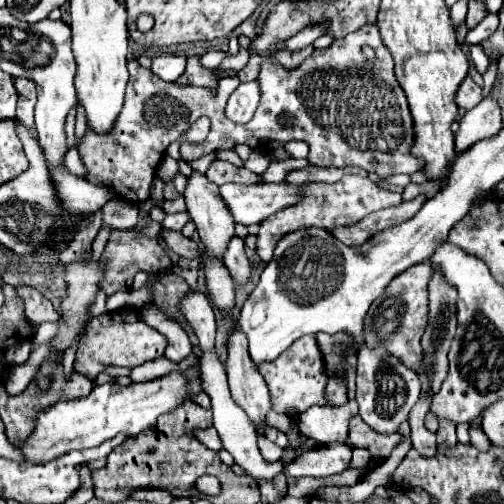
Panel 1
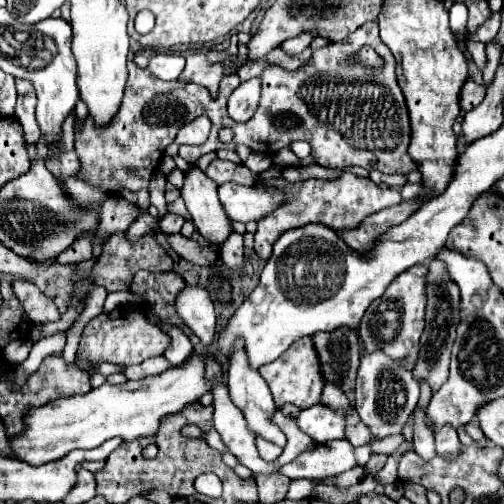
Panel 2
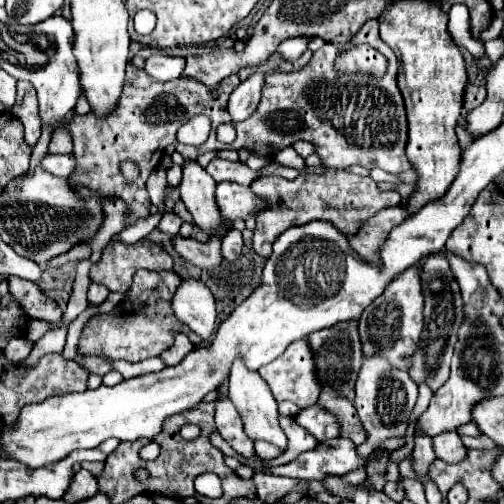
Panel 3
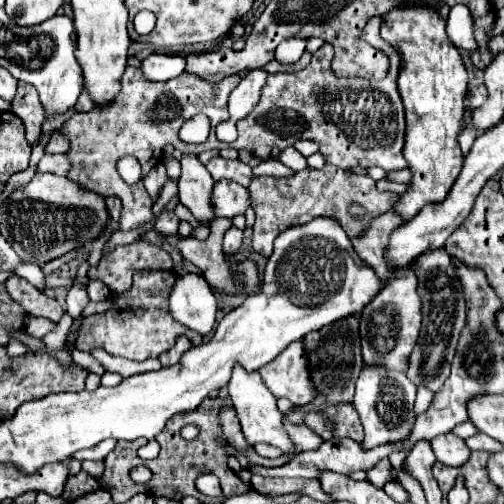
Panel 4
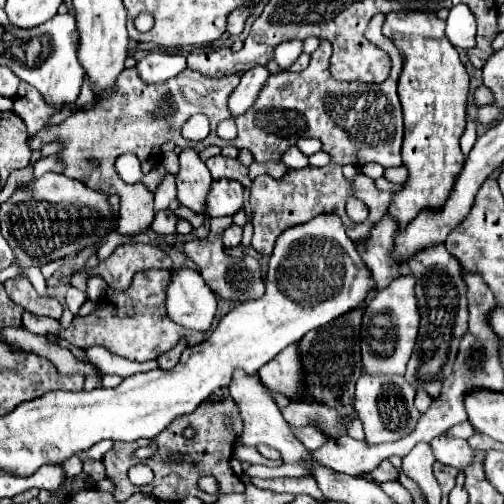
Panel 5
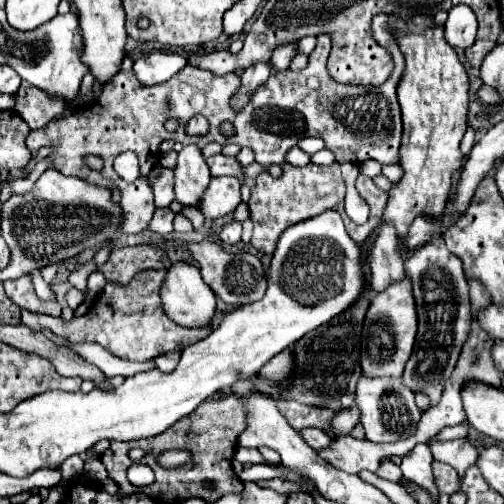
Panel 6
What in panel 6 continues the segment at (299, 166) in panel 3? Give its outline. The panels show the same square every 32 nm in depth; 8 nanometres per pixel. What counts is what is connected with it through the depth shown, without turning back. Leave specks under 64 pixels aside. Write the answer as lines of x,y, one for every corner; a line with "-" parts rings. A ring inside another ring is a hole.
294,146
294,148
286,154
286,162
294,164
294,166
306,166
306,164
310,162
310,154
308,154
308,152
304,152
302,148

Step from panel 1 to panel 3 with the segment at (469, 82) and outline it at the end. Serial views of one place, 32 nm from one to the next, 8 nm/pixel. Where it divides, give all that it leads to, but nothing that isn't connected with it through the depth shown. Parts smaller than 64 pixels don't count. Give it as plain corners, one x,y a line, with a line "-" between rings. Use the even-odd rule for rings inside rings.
468,86
464,94
464,108
472,110
478,108
486,100
486,88
484,86

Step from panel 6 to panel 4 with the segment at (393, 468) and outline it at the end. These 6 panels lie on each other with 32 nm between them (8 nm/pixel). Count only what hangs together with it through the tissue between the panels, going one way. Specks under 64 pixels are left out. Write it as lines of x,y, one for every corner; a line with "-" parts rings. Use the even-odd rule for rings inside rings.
388,458
380,460
372,470
367,472
367,480
376,484
377,488
382,488
386,482
392,478
392,464

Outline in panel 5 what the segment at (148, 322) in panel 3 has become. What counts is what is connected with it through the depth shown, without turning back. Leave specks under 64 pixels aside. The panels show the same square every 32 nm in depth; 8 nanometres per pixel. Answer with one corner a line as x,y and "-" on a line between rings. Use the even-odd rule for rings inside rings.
144,270
133,277
130,288
126,290
116,290
108,286
106,296
100,300
100,308
96,308
88,316
80,316
80,318
76,316
72,324
64,330
62,330
60,320
52,320
48,316
34,316
30,312
24,312
22,324
34,334
46,334
46,332
60,334
64,340
68,340
70,344
78,348
100,344
108,352
118,354
128,360
136,360
136,362
154,360
160,354
172,350
180,340
186,340
190,346
194,346
194,344
200,344
208,336
208,332
182,328
168,318
166,308
164,308
164,286
168,286
168,280
170,280
170,270

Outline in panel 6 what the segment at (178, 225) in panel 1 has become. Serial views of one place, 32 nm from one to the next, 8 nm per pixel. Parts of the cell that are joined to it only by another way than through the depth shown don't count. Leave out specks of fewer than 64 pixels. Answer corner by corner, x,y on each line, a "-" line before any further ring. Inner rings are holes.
156,208
154,216
148,224
148,230
156,232
156,234
170,234
172,232
172,220
174,220
174,212
170,208

